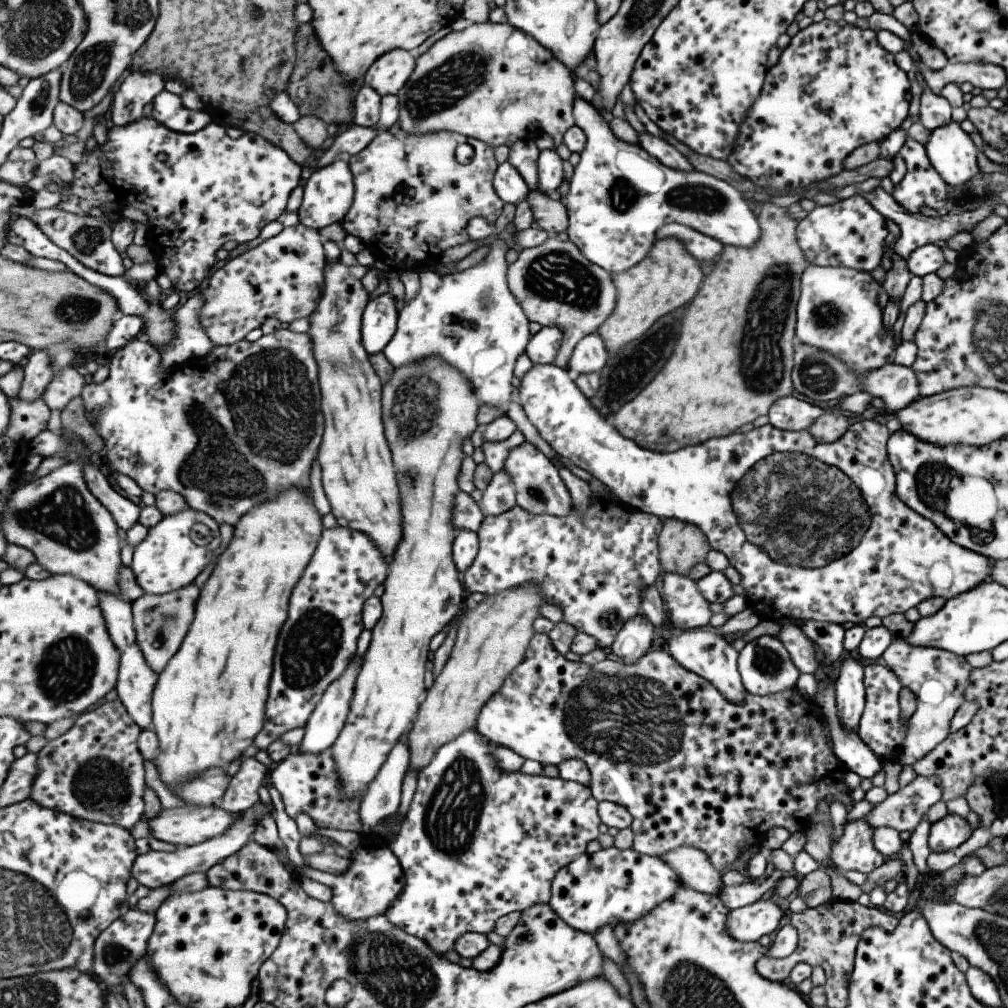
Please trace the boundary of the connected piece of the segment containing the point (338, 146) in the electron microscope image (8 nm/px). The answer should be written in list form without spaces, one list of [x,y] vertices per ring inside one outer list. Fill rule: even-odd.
[[[350,126],[343,134],[334,138],[330,148],[313,164],[322,169],[333,164],[335,160],[338,161],[337,156],[343,152],[351,156],[360,154],[379,134],[379,130],[375,127]]]

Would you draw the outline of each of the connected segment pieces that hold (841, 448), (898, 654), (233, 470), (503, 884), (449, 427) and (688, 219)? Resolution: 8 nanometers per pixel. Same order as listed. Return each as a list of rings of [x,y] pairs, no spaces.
[[[537,364],[522,378],[522,384],[517,391],[517,399],[523,406],[527,417],[537,428],[540,436],[557,452],[563,459],[574,463],[576,466],[593,474],[623,503],[629,503],[636,510],[653,514],[656,518],[665,521],[667,519],[678,519],[680,522],[687,522],[701,528],[701,532],[709,540],[710,547],[721,552],[728,561],[729,567],[733,567],[741,577],[741,588],[745,590],[745,597],[748,602],[753,599],[767,606],[778,620],[803,624],[809,620],[827,622],[842,625],[851,622],[853,625],[864,625],[870,617],[882,619],[891,614],[903,614],[919,602],[929,598],[938,597],[945,601],[981,586],[983,582],[989,581],[991,574],[991,562],[993,559],[966,550],[947,539],[929,520],[922,518],[919,514],[910,510],[905,504],[895,498],[895,474],[887,460],[886,443],[889,439],[889,432],[884,424],[875,420],[861,420],[851,424],[841,435],[841,438],[831,443],[818,442],[806,429],[788,432],[778,430],[765,424],[760,428],[753,428],[747,434],[729,434],[725,438],[715,438],[711,442],[703,442],[699,446],[687,446],[683,450],[674,452],[659,453],[639,446],[633,440],[627,439],[625,435],[614,426],[611,419],[601,414],[591,400],[579,388],[575,382],[575,375],[568,369],[557,366],[557,364]]]
[[[905,638],[894,639],[881,658],[888,670],[895,674],[899,684],[915,697],[915,710],[905,722],[905,738],[898,757],[900,766],[912,766],[917,758],[923,758],[949,735],[951,716],[955,714],[957,706],[964,702],[963,690],[972,667],[965,662],[965,657],[934,647],[911,646]]]
[[[281,326],[273,334],[265,334],[256,342],[244,340],[233,345],[217,346],[215,344],[215,348],[207,356],[193,358],[193,360],[187,360],[187,362],[171,366],[171,368],[165,366],[160,351],[154,348],[149,340],[140,337],[115,352],[108,362],[110,375],[107,379],[101,384],[87,385],[81,394],[81,398],[85,402],[85,412],[89,418],[94,420],[93,426],[97,428],[99,436],[104,440],[105,448],[108,450],[109,466],[114,468],[117,473],[133,478],[146,492],[155,496],[167,490],[183,494],[195,511],[203,511],[219,525],[229,524],[233,528],[257,504],[275,500],[285,490],[301,488],[307,494],[312,494],[311,472],[313,472],[313,462],[317,458],[317,450],[323,440],[325,422],[323,422],[323,412],[321,412],[322,387],[319,390],[319,362],[315,358],[315,340],[311,338],[311,334],[297,333],[287,326]]]
[[[476,730],[467,732],[457,740],[439,750],[432,764],[418,775],[418,787],[414,799],[410,803],[410,809],[404,817],[404,822],[399,835],[390,844],[393,853],[399,858],[405,872],[405,888],[393,906],[387,910],[386,917],[391,924],[403,928],[407,934],[415,936],[427,942],[435,954],[443,956],[449,950],[455,950],[459,940],[467,933],[491,934],[496,930],[498,922],[503,916],[515,911],[525,911],[541,904],[550,904],[552,898],[552,885],[558,877],[559,870],[570,866],[579,856],[586,854],[587,846],[599,838],[599,828],[602,819],[599,816],[599,802],[591,793],[590,786],[584,786],[574,781],[565,781],[563,778],[547,778],[547,776],[529,776],[525,773],[505,774],[497,760],[491,756],[489,741]]]
[[[433,356],[429,360],[425,358],[419,364],[415,362],[415,364],[407,364],[407,366],[394,369],[391,378],[382,388],[383,420],[387,422],[387,438],[391,438],[391,450],[395,450],[395,466],[399,466],[399,482],[403,482],[403,502],[407,502],[407,506],[403,506],[403,510],[407,510],[407,534],[403,534],[403,546],[399,546],[399,554],[395,554],[395,558],[389,562],[391,564],[391,574],[389,574],[384,584],[384,593],[381,597],[384,607],[383,619],[372,631],[372,641],[368,651],[365,653],[361,672],[357,676],[355,694],[353,694],[353,702],[351,702],[351,712],[349,712],[347,724],[345,724],[339,739],[332,747],[335,766],[338,767],[339,778],[341,778],[341,788],[339,790],[341,790],[341,798],[345,798],[345,802],[353,802],[355,798],[362,798],[369,792],[371,785],[375,782],[375,778],[379,776],[383,766],[389,761],[390,754],[395,746],[414,729],[414,724],[421,713],[422,705],[426,702],[428,696],[429,686],[425,686],[425,678],[430,678],[427,675],[427,662],[429,662],[429,652],[431,652],[431,640],[441,630],[445,630],[453,622],[453,618],[457,620],[463,614],[465,605],[468,602],[468,599],[465,600],[465,596],[468,596],[466,588],[463,586],[463,582],[459,580],[459,576],[462,576],[462,573],[455,566],[454,541],[458,538],[459,532],[454,526],[453,514],[455,496],[459,494],[459,490],[462,490],[459,487],[459,474],[462,473],[462,465],[466,458],[465,452],[463,452],[463,444],[479,428],[478,415],[479,410],[482,409],[482,403],[478,395],[475,394],[474,387],[471,386],[471,380],[463,372],[455,370],[455,367],[447,364],[445,360],[437,358],[437,356]]]
[[[578,96],[578,101],[575,102],[574,114],[577,125],[587,134],[588,142],[580,155],[579,164],[574,168],[569,192],[561,201],[567,206],[570,217],[570,226],[566,231],[568,237],[581,248],[591,262],[611,274],[630,270],[649,256],[657,238],[657,231],[669,222],[689,226],[724,246],[749,248],[757,244],[761,232],[757,224],[757,210],[750,199],[743,198],[741,192],[735,190],[731,184],[698,171],[683,172],[663,166],[640,144],[627,144],[619,140],[613,134],[609,122],[603,118],[603,114],[600,114],[593,103],[581,96]]]

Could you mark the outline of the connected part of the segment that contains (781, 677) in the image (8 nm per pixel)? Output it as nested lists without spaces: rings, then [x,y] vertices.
[[[761,636],[746,643],[738,653],[736,666],[743,690],[758,696],[777,694],[777,692],[794,688],[795,680],[800,674],[791,664],[784,645],[775,636]]]

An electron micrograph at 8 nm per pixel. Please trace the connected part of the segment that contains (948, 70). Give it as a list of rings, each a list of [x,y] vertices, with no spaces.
[[[969,62],[966,64],[947,63],[941,70],[922,68],[920,64],[919,74],[923,77],[925,84],[933,92],[939,95],[939,90],[948,83],[960,85],[968,82],[979,89],[999,90],[1006,86],[1006,77],[1003,68],[990,63]]]

